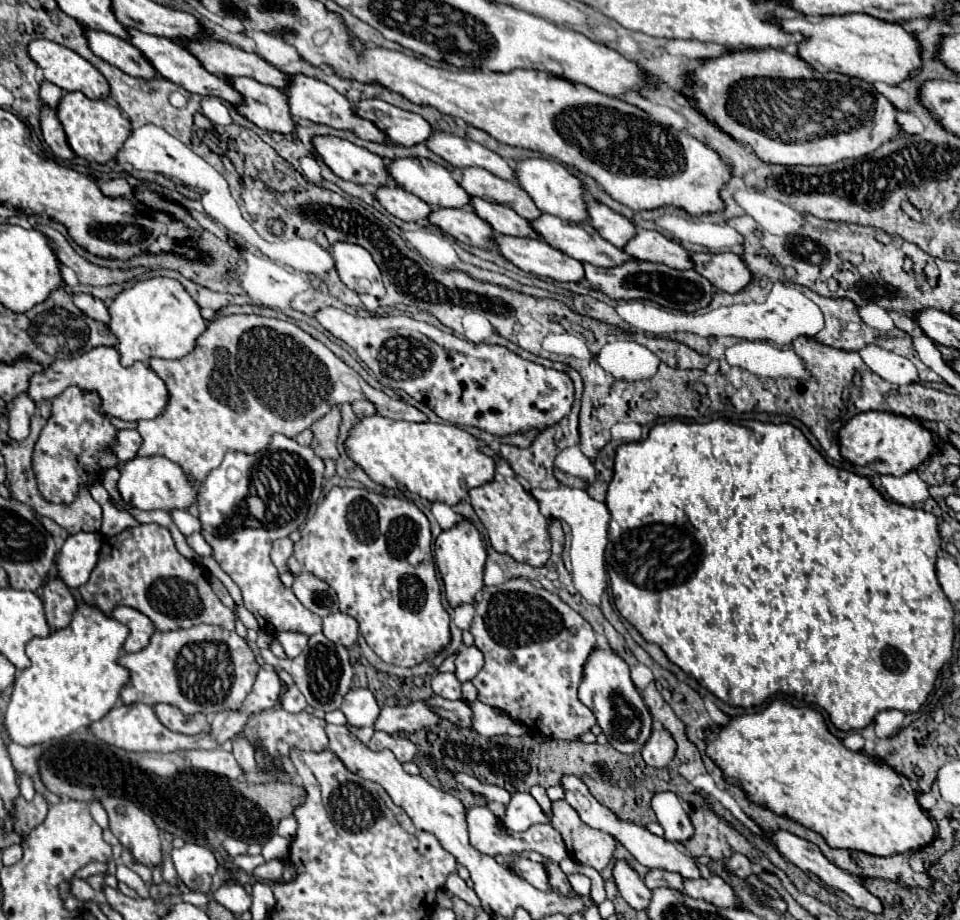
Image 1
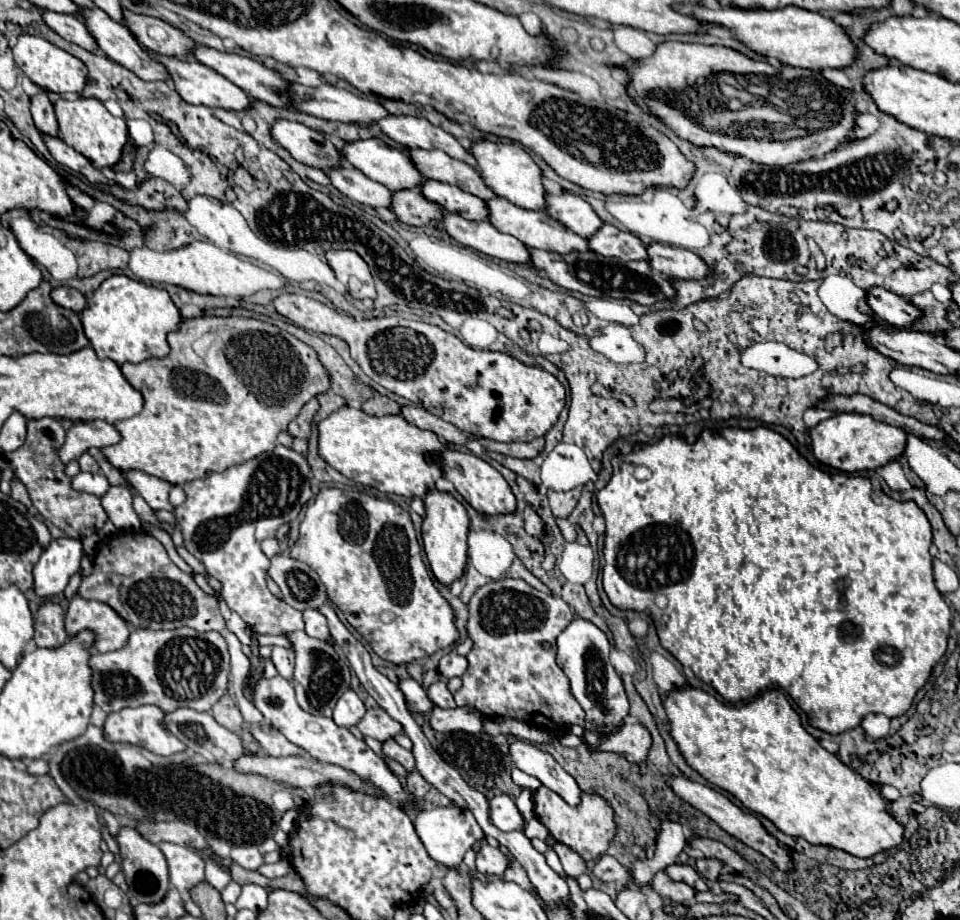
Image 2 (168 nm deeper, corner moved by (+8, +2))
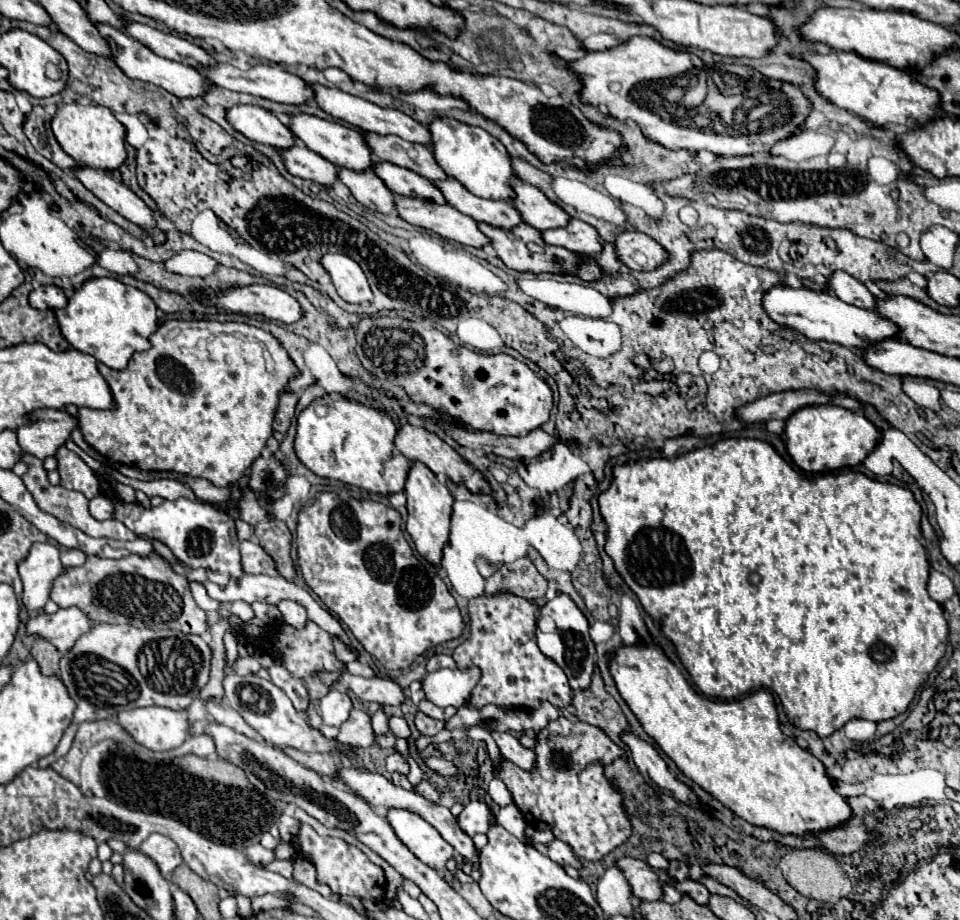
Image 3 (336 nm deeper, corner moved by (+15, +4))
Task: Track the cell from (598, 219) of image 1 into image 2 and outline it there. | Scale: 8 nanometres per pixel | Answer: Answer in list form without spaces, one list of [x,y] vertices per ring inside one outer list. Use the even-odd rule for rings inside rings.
[[[565,192],[563,196],[547,194],[547,212],[583,238],[591,238],[591,234],[603,226],[603,220],[597,216],[591,204],[571,192]]]

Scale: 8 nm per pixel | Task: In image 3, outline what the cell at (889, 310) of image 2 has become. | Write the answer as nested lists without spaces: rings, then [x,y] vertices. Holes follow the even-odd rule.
[[[832,272],[832,276],[828,276],[826,280],[826,288],[846,304],[866,308],[866,310],[876,308],[876,298],[866,290],[862,282],[858,282],[846,272]]]

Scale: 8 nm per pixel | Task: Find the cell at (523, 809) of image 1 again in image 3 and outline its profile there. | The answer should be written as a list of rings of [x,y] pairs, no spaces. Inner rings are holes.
[[[470,802],[468,806],[464,806],[464,810],[456,820],[460,828],[472,838],[474,834],[488,832],[488,826],[490,826],[490,820],[494,820],[494,814],[488,810],[484,802]]]

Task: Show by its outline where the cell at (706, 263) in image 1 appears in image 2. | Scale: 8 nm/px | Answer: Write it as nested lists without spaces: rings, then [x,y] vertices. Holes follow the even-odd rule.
[[[649,244],[647,246],[649,252],[649,262],[655,270],[667,274],[669,278],[675,280],[699,280],[699,278],[707,278],[707,274],[711,274],[711,266],[707,266],[707,262],[703,262],[703,258],[699,258],[699,254],[689,252],[685,248],[677,248],[677,246],[663,246],[663,244]]]

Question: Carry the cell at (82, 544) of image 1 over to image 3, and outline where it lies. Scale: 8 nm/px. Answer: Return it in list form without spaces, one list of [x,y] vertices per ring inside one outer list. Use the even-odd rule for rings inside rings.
[[[32,544],[28,556],[18,564],[24,584],[22,604],[28,612],[40,610],[48,602],[52,580],[64,570],[54,544]]]

